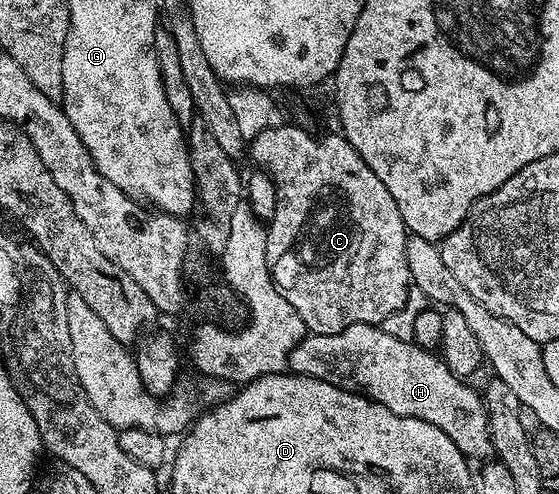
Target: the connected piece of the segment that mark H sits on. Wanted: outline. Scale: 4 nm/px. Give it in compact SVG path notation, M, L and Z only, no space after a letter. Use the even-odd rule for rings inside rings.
M353 324L336 334L308 333L290 350L287 365L292 374L313 376L342 390L362 392L397 416L420 418L433 424L433 428L441 428L468 459L492 457L482 393L449 372L442 357L423 350L412 341L389 336L382 325Z

